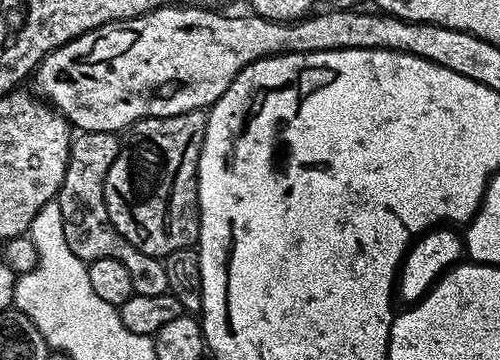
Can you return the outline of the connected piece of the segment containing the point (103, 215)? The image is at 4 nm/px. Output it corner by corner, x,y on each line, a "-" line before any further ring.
79,132
71,140
64,183
58,188
56,198
64,223
64,239
68,247
72,247
72,255
76,255
84,262
89,263
96,259
120,259
120,263
128,267
128,275
132,275
135,294
160,295
168,290
165,264
159,258
144,255
144,251
132,247
132,243
128,243
128,239
124,239
124,235
120,235
108,219
104,183
119,148
119,138
113,133

